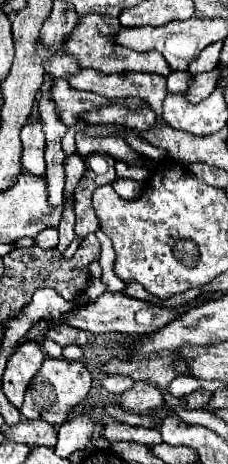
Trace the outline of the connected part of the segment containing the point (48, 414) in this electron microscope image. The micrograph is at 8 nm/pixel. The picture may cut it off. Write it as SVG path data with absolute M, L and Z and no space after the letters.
M45 358L41 370L29 384L29 390L25 392L25 400L21 406L21 414L27 420L45 420L53 426L61 426L67 422L69 414L81 404L91 388L91 372L85 368L83 362L67 362L67 360L55 360Z

